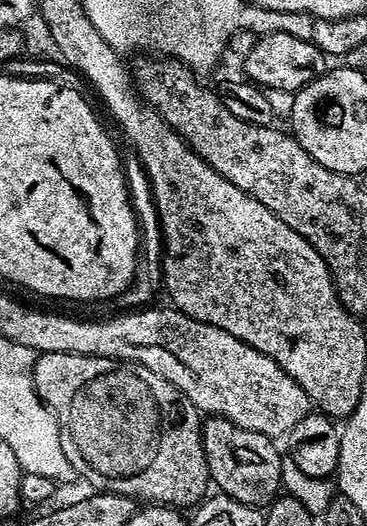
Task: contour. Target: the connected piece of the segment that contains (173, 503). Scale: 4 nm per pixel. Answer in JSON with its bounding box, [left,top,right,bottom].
[32,351,210,509]

